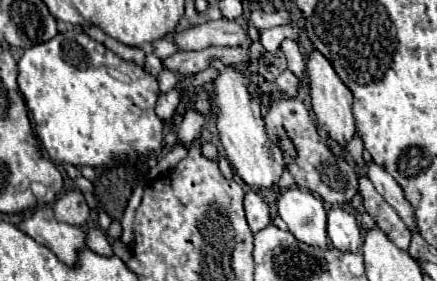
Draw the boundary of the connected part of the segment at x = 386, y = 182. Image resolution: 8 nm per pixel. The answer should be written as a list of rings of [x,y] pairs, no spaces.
[[[376,162],[366,164],[366,174],[370,178],[370,182],[374,184],[376,192],[398,212],[398,216],[404,220],[404,224],[414,230],[414,210],[412,206],[406,202],[402,188],[396,184],[396,180]]]

